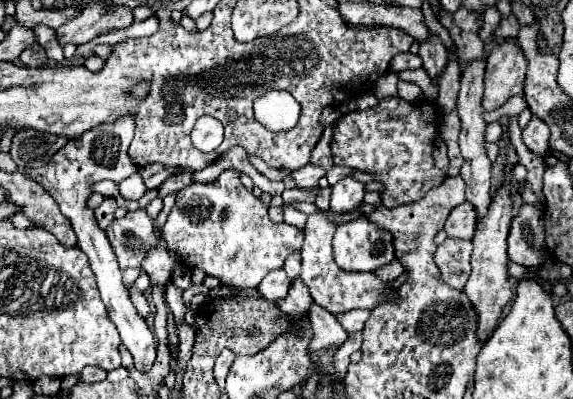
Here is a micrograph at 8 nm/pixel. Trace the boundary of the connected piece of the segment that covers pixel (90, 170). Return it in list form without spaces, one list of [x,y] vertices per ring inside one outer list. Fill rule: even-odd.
[[[117,120],[113,124],[99,124],[99,126],[91,128],[89,132],[81,134],[77,140],[69,140],[65,144],[65,148],[61,148],[61,152],[57,152],[57,156],[53,156],[53,160],[49,164],[31,170],[29,178],[35,180],[37,184],[41,184],[55,198],[61,212],[69,218],[69,222],[77,234],[77,240],[79,240],[77,246],[89,256],[89,264],[97,278],[101,300],[105,302],[109,316],[121,334],[123,344],[131,352],[131,356],[135,360],[135,368],[139,372],[149,372],[155,362],[155,336],[147,328],[145,320],[139,316],[135,306],[131,304],[129,292],[121,282],[121,270],[113,256],[113,248],[111,248],[105,232],[101,232],[97,228],[97,222],[93,220],[91,210],[87,208],[89,192],[95,182],[99,182],[99,180],[121,182],[137,172],[137,166],[131,162],[131,158],[127,154],[131,140],[133,140],[131,122]]]

